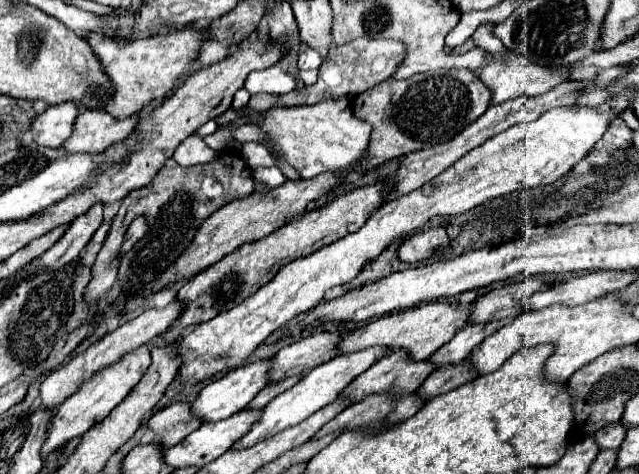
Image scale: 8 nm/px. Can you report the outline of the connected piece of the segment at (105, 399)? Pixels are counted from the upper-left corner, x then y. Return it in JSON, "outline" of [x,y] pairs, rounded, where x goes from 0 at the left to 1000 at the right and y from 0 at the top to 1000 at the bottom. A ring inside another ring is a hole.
{"outline":[[[218,728],[214,736],[196,745],[183,766],[152,783],[152,791],[146,791],[136,808],[130,808],[130,816],[124,816],[124,825],[114,829],[108,842],[102,842],[102,850],[89,863],[89,876],[83,880],[80,901],[77,901],[74,930],[67,935],[64,960],[70,964],[70,960],[77,960],[77,951],[95,943],[102,930],[127,922],[139,901],[146,901],[164,876],[171,876],[171,867],[177,859],[183,859],[202,833],[202,825],[218,808],[224,783],[233,774],[233,766],[236,766],[233,732],[230,728]]]}

